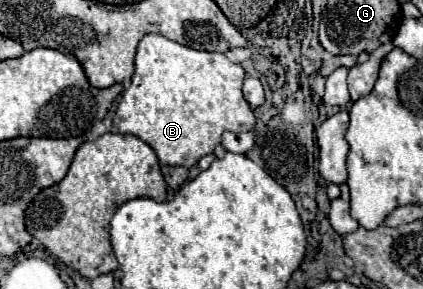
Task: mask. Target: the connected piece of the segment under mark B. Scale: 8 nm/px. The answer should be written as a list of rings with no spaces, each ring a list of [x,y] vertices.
[[[146,35],[136,51],[136,71],[116,109],[114,125],[148,143],[162,165],[192,167],[214,151],[224,131],[250,131],[256,117],[242,97],[244,69],[224,53],[184,47],[164,35]]]

